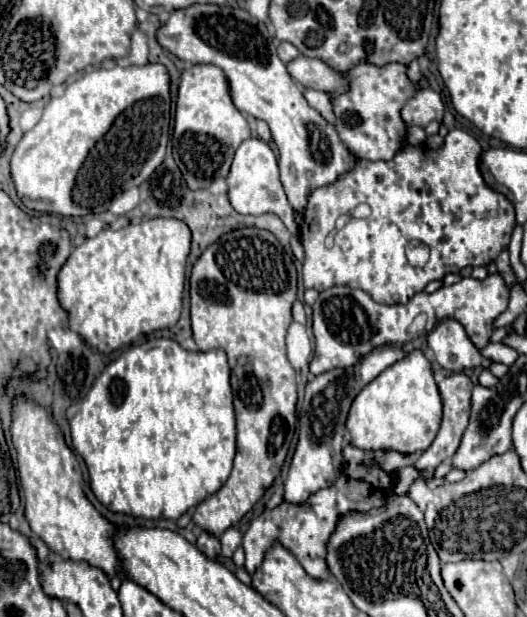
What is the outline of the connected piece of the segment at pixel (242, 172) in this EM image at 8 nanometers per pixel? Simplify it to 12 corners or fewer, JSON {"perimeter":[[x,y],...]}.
{"perimeter":[[260,137],[246,139],[226,177],[242,215],[278,215],[298,233],[278,159]]}

